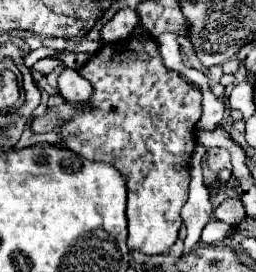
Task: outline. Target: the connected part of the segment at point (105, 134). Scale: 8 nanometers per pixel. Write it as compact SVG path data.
M129 36L125 40L119 40L119 42L113 42L113 44L105 44L101 46L81 68L79 68L79 74L83 78L87 78L93 86L93 96L85 102L87 108L83 110L77 110L69 120L65 120L61 126L59 126L59 144L63 148L69 148L73 150L75 154L79 156L85 156L87 160L103 160L103 162L109 162L113 164L119 174L123 174L125 182L127 182L127 222L129 222L129 238L127 238L127 244L129 248L137 248L137 250L143 250L143 254L165 254L169 252L169 248L175 244L177 240L177 232L183 224L179 212L183 208L183 204L187 202L187 186L189 186L189 162L191 162L191 154L195 150L195 124L197 120L201 118L201 90L195 88L191 82L187 82L177 70L169 70L163 60L161 60L161 54L159 54L159 44L153 36Z

